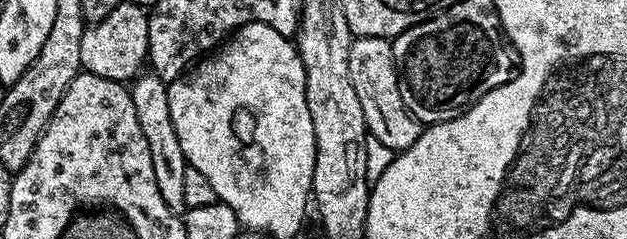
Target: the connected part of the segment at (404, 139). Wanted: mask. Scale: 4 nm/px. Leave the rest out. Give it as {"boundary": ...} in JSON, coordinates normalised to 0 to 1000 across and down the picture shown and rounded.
{"boundary":[[[573,151],[560,163],[555,310],[561,310],[568,410],[574,410],[574,444],[581,456],[585,556],[612,594],[612,611],[619,611],[632,644],[657,611],[657,594],[670,577],[676,523],[644,444],[644,410],[635,356],[627,180],[612,151]]]}

